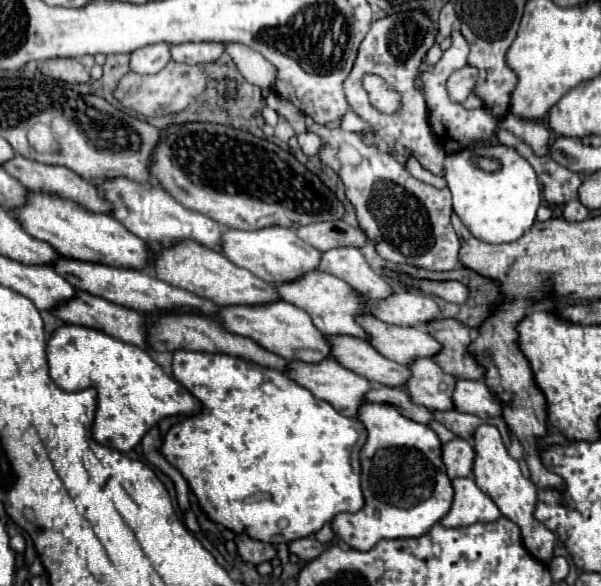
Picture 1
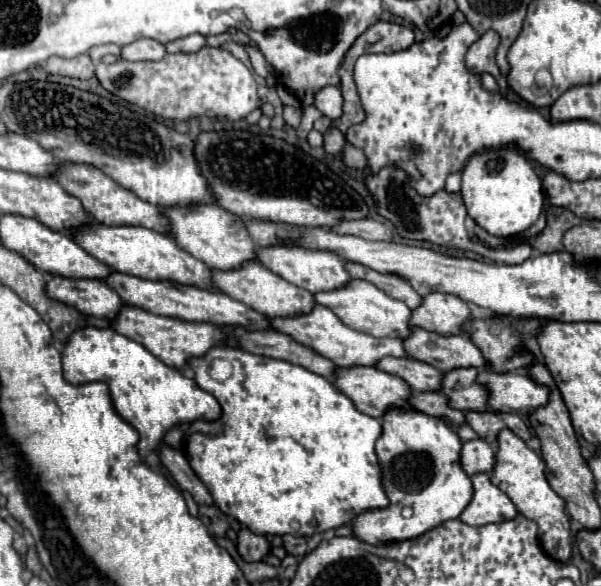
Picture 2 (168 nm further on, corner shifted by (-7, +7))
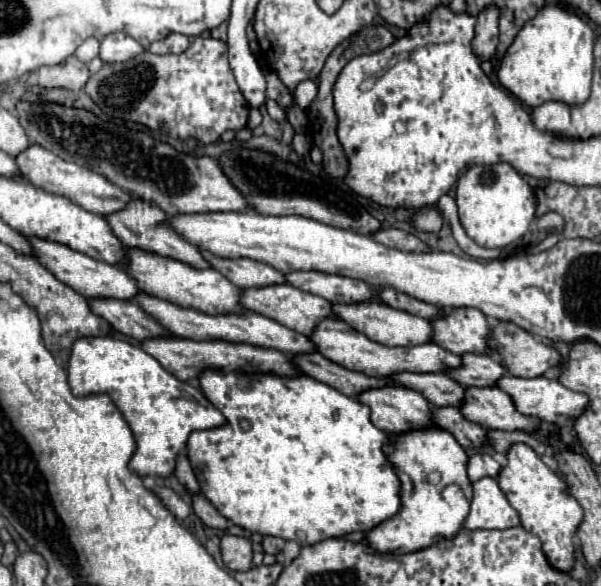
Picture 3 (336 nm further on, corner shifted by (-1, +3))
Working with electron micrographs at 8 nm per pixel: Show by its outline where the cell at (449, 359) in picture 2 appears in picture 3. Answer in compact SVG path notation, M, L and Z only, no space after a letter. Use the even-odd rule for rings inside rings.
M462 355L462 367L446 373L462 387L494 387L504 371L496 355Z

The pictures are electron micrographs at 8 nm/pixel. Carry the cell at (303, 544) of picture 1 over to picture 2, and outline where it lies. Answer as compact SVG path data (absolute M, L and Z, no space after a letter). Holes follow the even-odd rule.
M282 535L282 543L284 543L284 549L290 555L296 555L296 557L304 557L306 555L306 541L304 541L304 537Z

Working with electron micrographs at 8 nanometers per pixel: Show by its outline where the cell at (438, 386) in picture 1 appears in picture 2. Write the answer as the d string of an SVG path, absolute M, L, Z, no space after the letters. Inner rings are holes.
M470 367L468 371L448 371L444 375L442 393L448 395L452 407L460 411L490 411L488 389L476 381L478 371Z

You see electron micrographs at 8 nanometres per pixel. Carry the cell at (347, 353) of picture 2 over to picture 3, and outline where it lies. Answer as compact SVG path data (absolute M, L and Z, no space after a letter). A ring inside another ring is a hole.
M322 319L318 327L314 327L310 341L314 343L316 351L326 355L326 359L350 367L350 371L362 371L366 375L378 375L378 377L390 377L392 373L400 371L414 371L414 373L436 373L436 371L446 371L450 367L460 365L460 357L454 353L444 351L436 343L424 343L416 347L386 347L376 341L370 341L366 335L354 331L350 325L346 325L342 319Z

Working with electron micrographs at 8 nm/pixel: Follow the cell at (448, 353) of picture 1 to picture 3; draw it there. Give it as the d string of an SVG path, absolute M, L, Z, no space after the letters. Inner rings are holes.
M500 321L492 331L502 365L516 377L540 377L560 365L560 355L550 345L518 325Z

